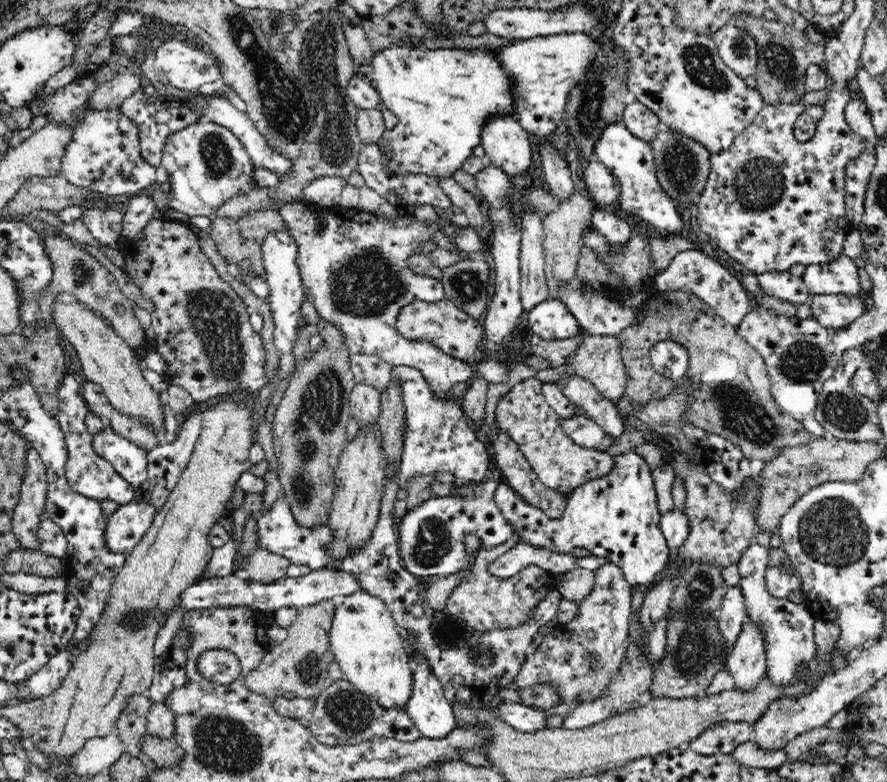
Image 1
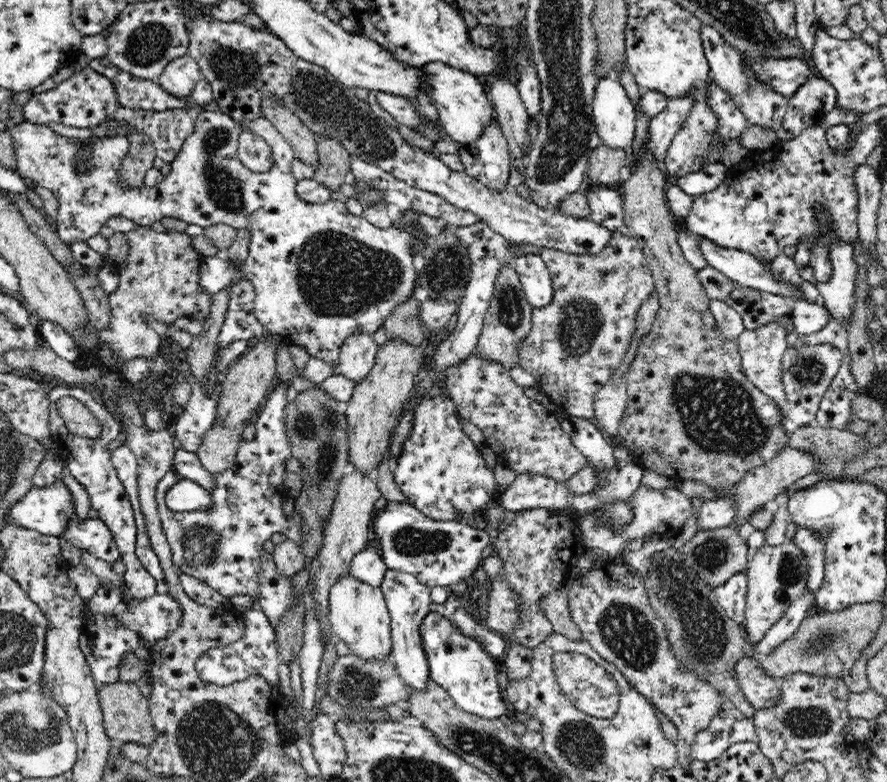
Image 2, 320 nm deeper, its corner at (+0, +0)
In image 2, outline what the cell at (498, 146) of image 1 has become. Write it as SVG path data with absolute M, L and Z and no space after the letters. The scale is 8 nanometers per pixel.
M431 62L422 65L426 71L426 79L432 83L432 99L440 111L440 121L445 127L445 133L450 139L461 144L480 140L484 132L496 122L496 109L494 109L488 89L473 74L463 73L450 65L441 62Z

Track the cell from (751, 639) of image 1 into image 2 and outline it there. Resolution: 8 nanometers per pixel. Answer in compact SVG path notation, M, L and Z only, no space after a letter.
M792 540L781 545L760 546L754 551L747 566L747 595L743 632L746 632L750 646L760 642L771 626L774 626L787 608L806 591L808 582L808 565L806 555L792 544Z

